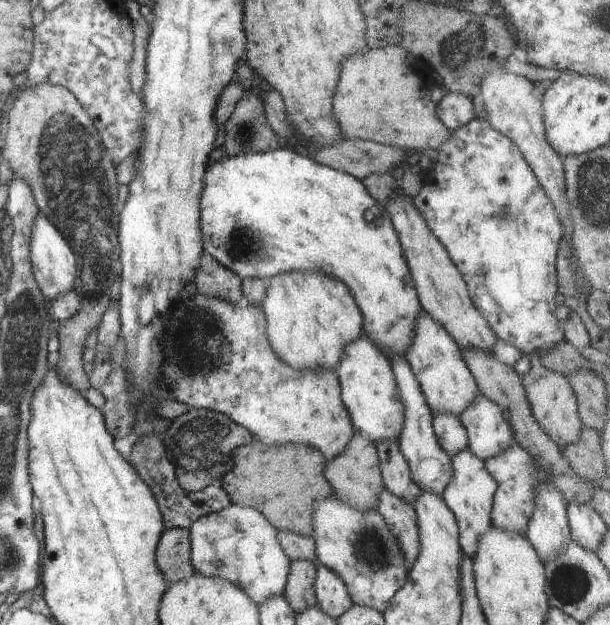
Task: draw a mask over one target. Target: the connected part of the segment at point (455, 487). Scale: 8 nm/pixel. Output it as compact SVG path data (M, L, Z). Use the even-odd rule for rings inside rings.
M464 449L458 455L451 457L451 464L452 479L446 486L442 499L456 518L460 537L459 543L463 553L466 554L466 557L474 559L480 537L484 533L488 533L493 526L491 513L497 483L488 473L484 460L472 455L469 449Z

